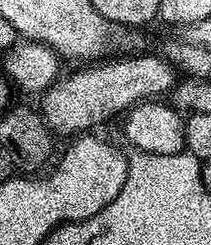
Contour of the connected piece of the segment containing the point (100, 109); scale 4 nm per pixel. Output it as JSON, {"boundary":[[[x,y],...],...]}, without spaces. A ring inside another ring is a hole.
{"boundary":[[[126,54],[121,58],[110,58],[93,66],[82,66],[71,76],[63,75],[47,88],[41,97],[40,111],[50,131],[63,132],[66,138],[75,134],[86,134],[98,130],[105,120],[121,117],[135,104],[144,100],[169,97],[176,83],[176,69],[169,60],[158,56]]]}

